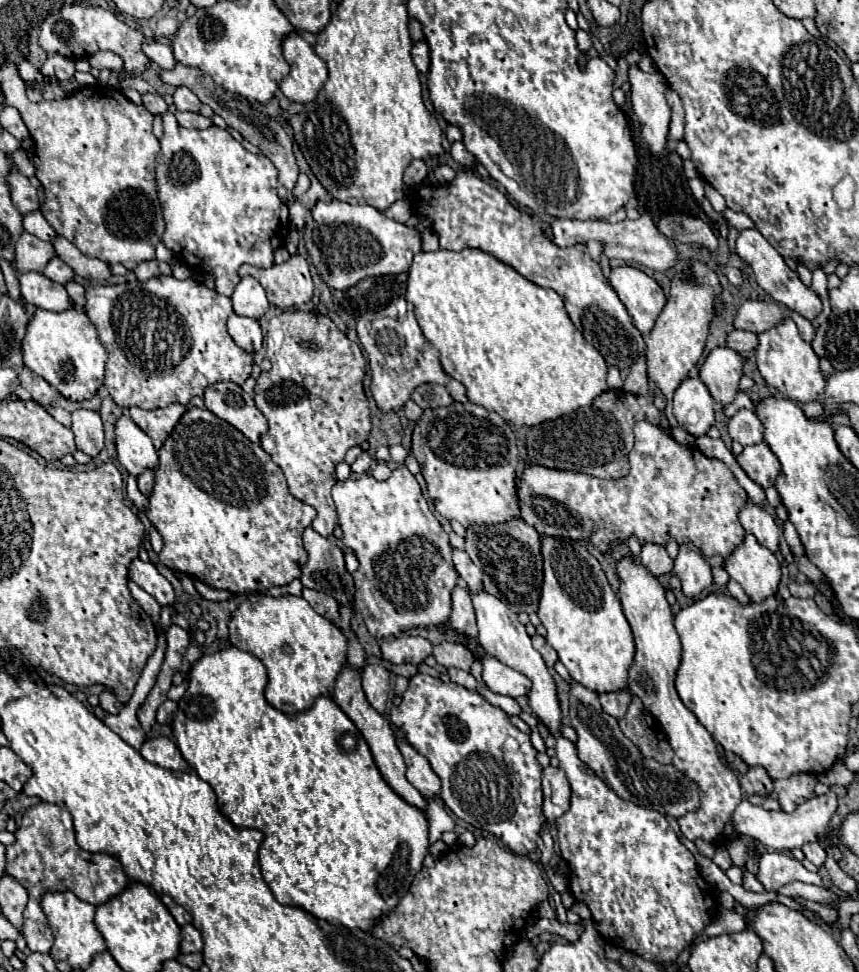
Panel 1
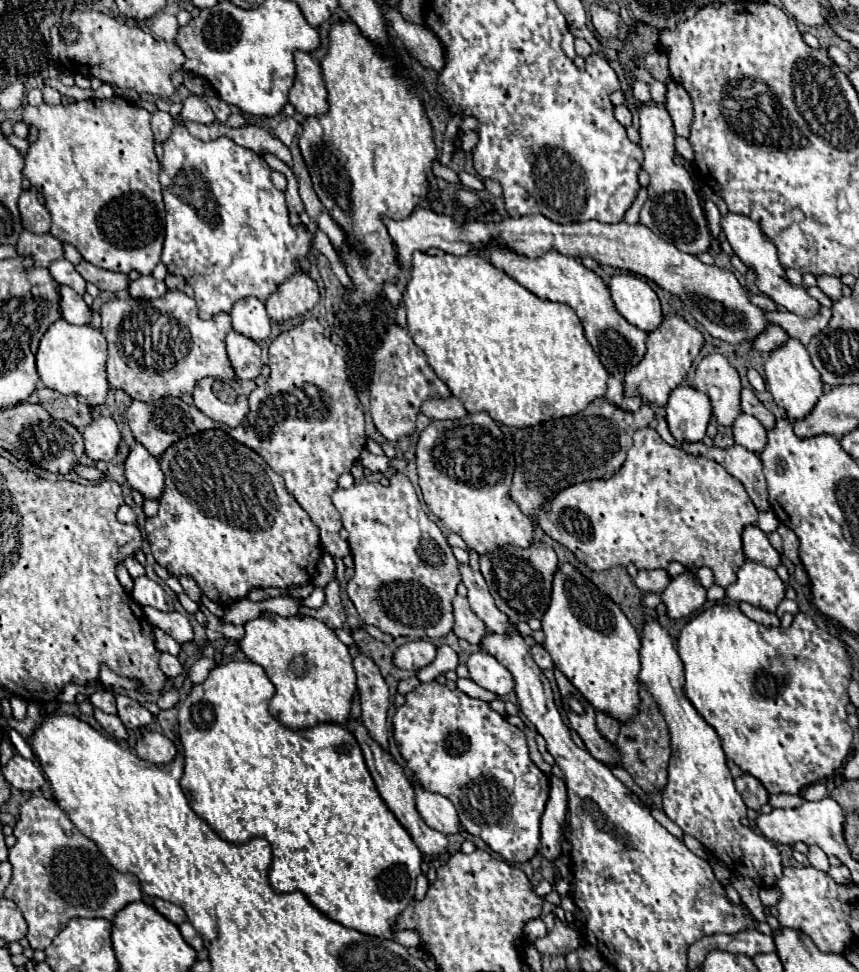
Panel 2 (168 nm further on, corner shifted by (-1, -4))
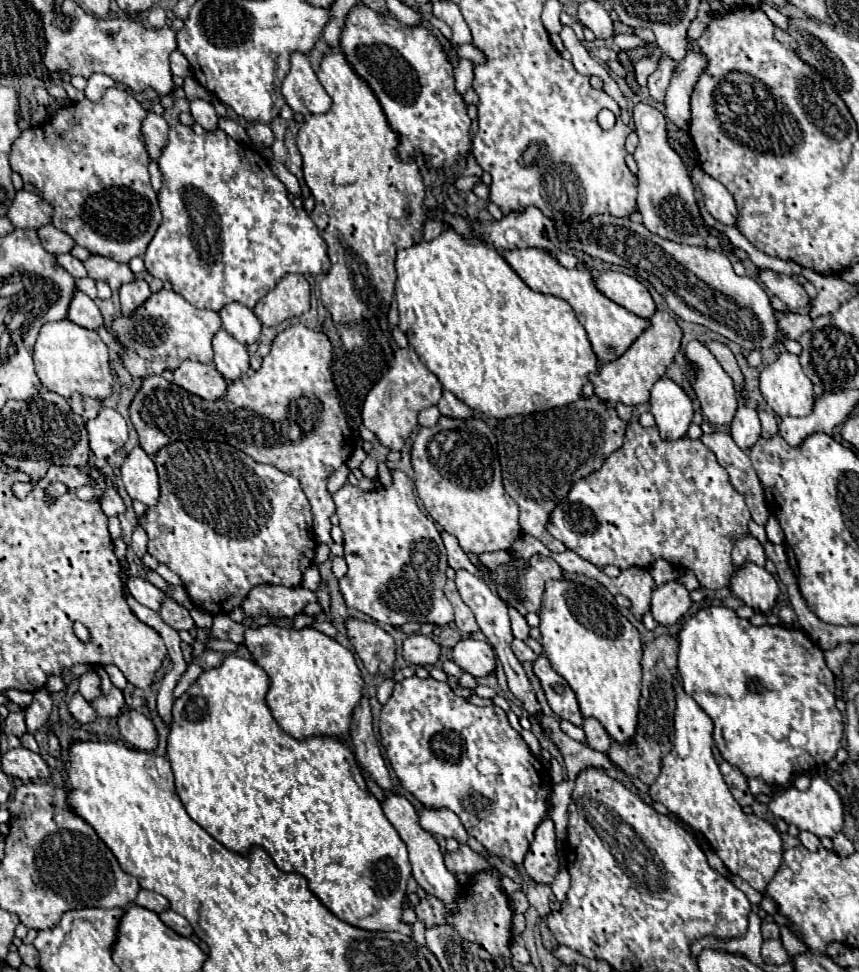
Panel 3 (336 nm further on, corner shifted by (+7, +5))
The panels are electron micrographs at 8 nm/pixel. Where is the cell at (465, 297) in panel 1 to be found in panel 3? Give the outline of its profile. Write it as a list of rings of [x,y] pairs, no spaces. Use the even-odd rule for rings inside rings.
[[[444,231],[440,237],[436,237],[436,239],[428,241],[428,243],[420,241],[416,245],[408,247],[408,249],[398,251],[396,273],[398,273],[398,279],[396,279],[396,303],[398,303],[398,311],[400,311],[398,327],[406,333],[410,347],[420,355],[424,365],[438,377],[442,387],[452,391],[460,401],[468,403],[468,407],[478,411],[478,415],[506,419],[506,417],[512,417],[512,415],[526,415],[526,413],[532,413],[532,411],[536,413],[536,411],[546,411],[546,409],[554,409],[554,407],[574,403],[576,399],[580,399],[582,387],[588,383],[588,375],[598,373],[596,353],[592,351],[590,341],[586,337],[586,331],[580,325],[580,321],[576,319],[572,307],[564,299],[532,291],[514,273],[514,269],[498,255],[498,251],[486,247],[484,243],[464,243],[464,239],[460,239],[460,235],[456,235],[454,231]]]

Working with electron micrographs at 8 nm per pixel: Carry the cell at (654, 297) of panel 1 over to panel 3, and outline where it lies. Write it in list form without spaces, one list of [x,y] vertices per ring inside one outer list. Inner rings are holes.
[[[604,271],[596,279],[596,287],[610,301],[614,301],[616,305],[628,309],[630,313],[634,313],[634,315],[638,315],[642,319],[650,319],[656,313],[650,291],[638,279],[634,279],[634,277],[626,275],[626,273]]]

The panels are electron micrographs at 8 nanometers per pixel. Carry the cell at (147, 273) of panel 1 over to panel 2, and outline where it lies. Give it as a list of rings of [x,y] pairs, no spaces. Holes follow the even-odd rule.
[[[140,276],[136,282],[130,284],[128,292],[136,300],[156,300],[156,298],[164,296],[168,290],[166,290],[164,282],[154,280],[152,276]]]

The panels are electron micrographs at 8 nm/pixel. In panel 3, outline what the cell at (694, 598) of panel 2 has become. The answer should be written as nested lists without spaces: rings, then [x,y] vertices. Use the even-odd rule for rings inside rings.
[[[668,581],[654,589],[650,611],[660,625],[674,625],[690,609],[690,591],[680,581]]]

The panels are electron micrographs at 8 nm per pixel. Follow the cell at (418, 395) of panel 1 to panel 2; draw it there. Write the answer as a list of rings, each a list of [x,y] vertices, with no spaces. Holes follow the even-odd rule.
[[[450,396],[450,398],[446,398],[446,400],[434,400],[434,398],[432,398],[432,400],[424,402],[422,414],[430,416],[432,420],[460,420],[460,418],[464,418],[468,412],[466,412],[464,404],[462,404],[458,398]]]

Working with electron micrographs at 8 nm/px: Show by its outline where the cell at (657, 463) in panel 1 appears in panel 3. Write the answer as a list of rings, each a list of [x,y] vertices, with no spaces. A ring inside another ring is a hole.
[[[630,421],[624,435],[624,445],[614,451],[606,463],[580,479],[568,495],[550,513],[546,525],[548,533],[562,541],[566,549],[574,551],[582,559],[596,567],[616,565],[620,569],[650,567],[656,559],[666,559],[676,567],[692,569],[704,589],[720,589],[728,585],[734,571],[730,557],[734,539],[740,531],[748,533],[750,511],[744,497],[732,487],[728,473],[718,465],[716,455],[700,441],[682,437],[666,441],[658,429],[646,429],[638,421]]]

